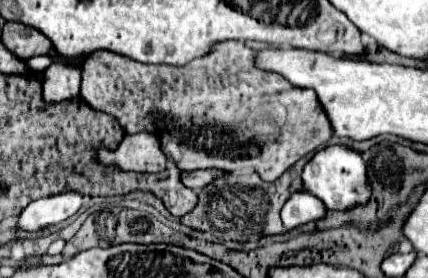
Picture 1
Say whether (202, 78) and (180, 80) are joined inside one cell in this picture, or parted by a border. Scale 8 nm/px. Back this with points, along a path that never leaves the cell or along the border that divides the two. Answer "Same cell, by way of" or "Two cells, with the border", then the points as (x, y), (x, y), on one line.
Same cell, by way of (191, 73)

